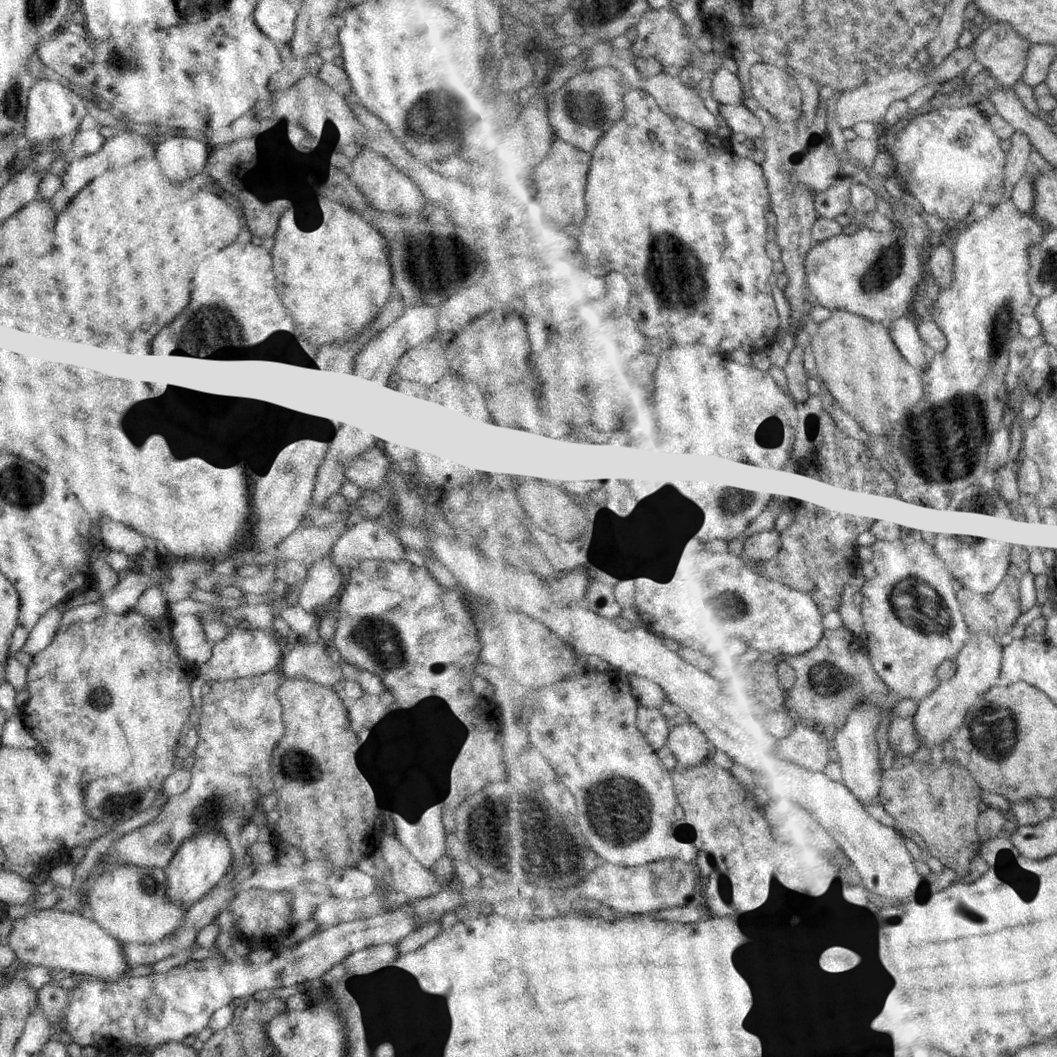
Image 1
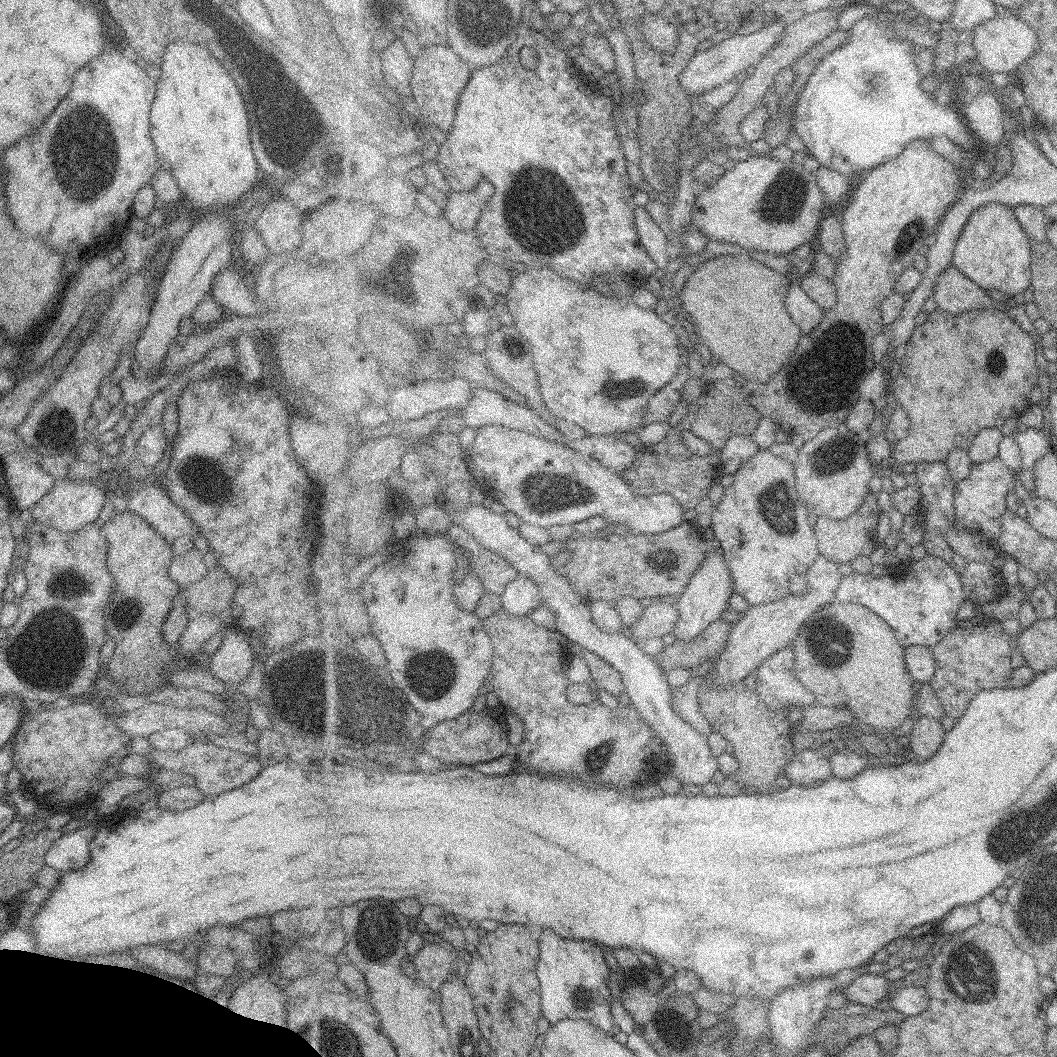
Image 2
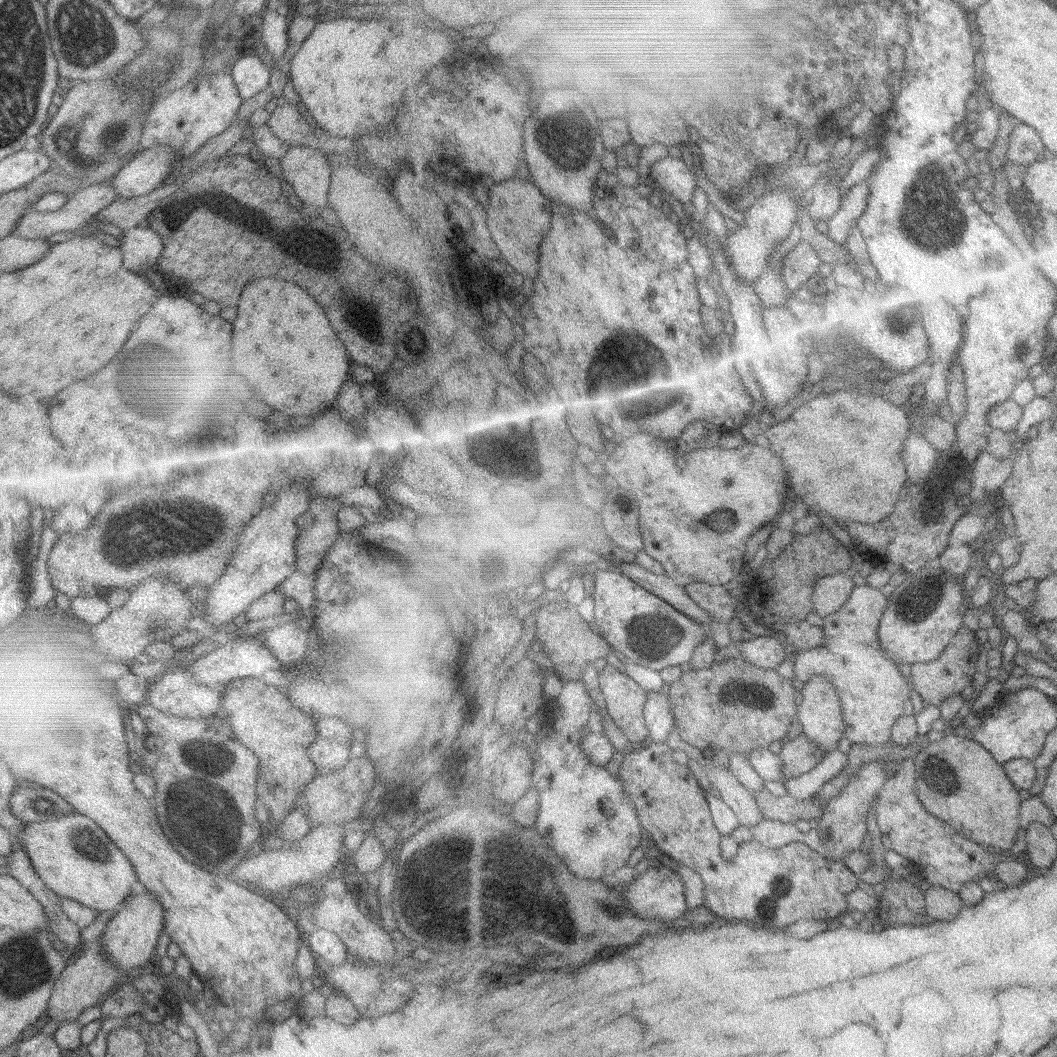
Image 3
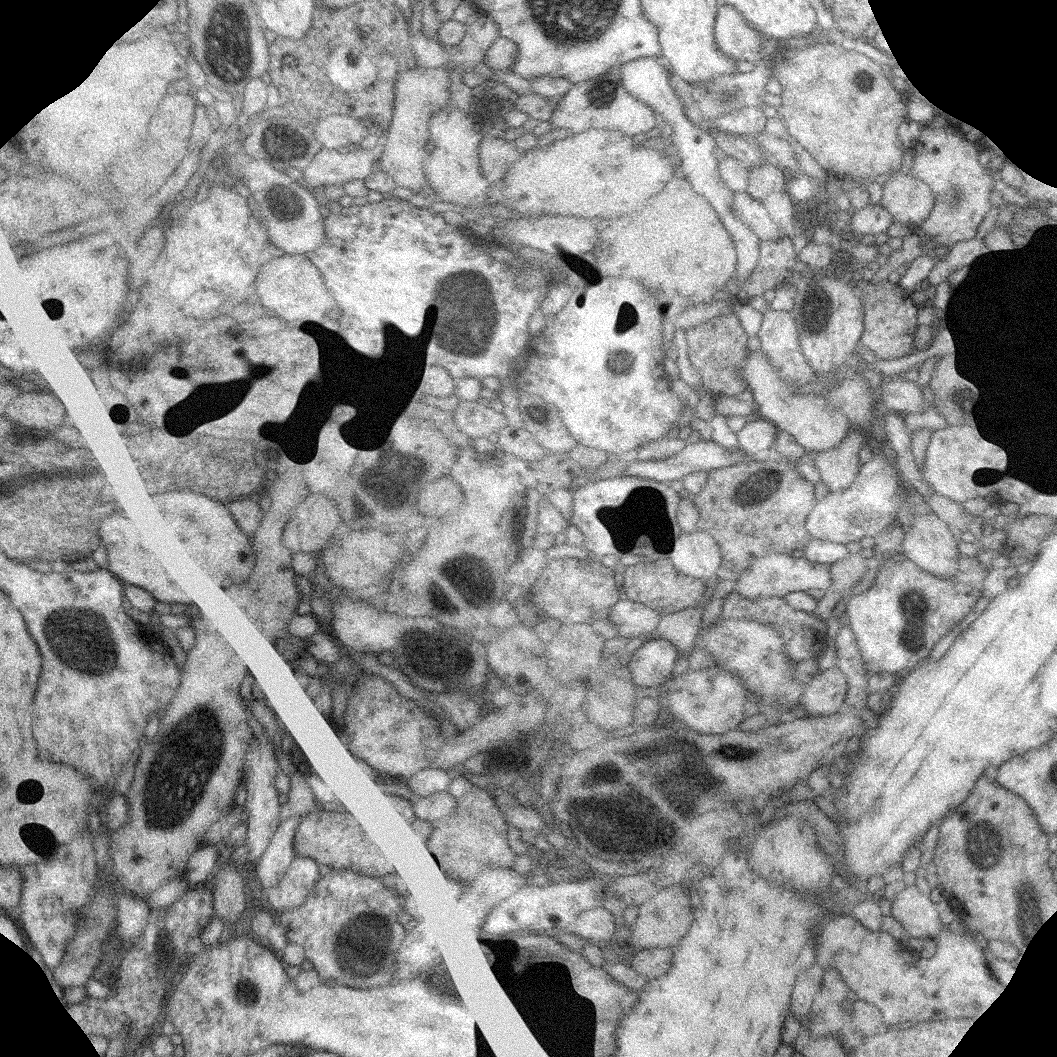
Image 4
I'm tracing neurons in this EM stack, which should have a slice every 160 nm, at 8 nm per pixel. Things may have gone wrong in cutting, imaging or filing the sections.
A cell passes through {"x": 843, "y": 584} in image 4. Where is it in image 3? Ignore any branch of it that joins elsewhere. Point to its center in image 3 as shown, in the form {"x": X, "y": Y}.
{"x": 787, "y": 810}

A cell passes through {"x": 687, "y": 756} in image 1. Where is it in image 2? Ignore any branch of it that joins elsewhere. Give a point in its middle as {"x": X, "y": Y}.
{"x": 522, "y": 598}

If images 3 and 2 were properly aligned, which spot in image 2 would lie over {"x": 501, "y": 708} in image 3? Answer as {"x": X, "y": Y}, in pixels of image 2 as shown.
{"x": 350, "y": 550}

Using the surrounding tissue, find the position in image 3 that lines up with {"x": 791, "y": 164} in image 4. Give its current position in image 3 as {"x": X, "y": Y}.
{"x": 1001, "y": 485}

